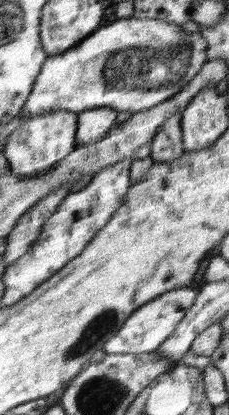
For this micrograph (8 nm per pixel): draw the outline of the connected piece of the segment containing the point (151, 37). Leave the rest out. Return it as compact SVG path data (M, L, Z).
M118 19L91 36L77 48L44 63L21 111L22 120L55 111L79 115L100 108L132 114L152 110L180 93L208 62L208 43L201 33L185 32L164 20Z

